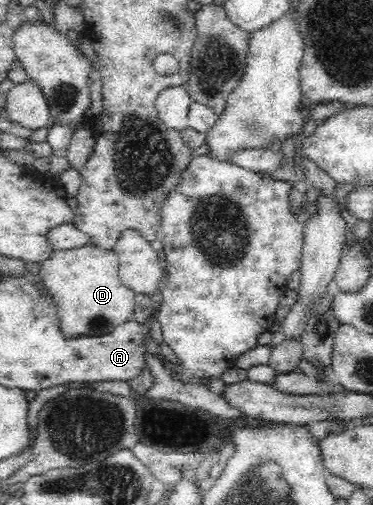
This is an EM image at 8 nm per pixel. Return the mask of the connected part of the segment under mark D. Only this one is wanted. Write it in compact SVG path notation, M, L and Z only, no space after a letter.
M90 244L69 250L53 251L46 261L39 264L41 280L48 288L48 295L52 298L52 304L60 322L60 330L65 337L104 337L117 325L126 323L133 317L135 295L128 286L123 284L118 270L119 257L116 252Z

